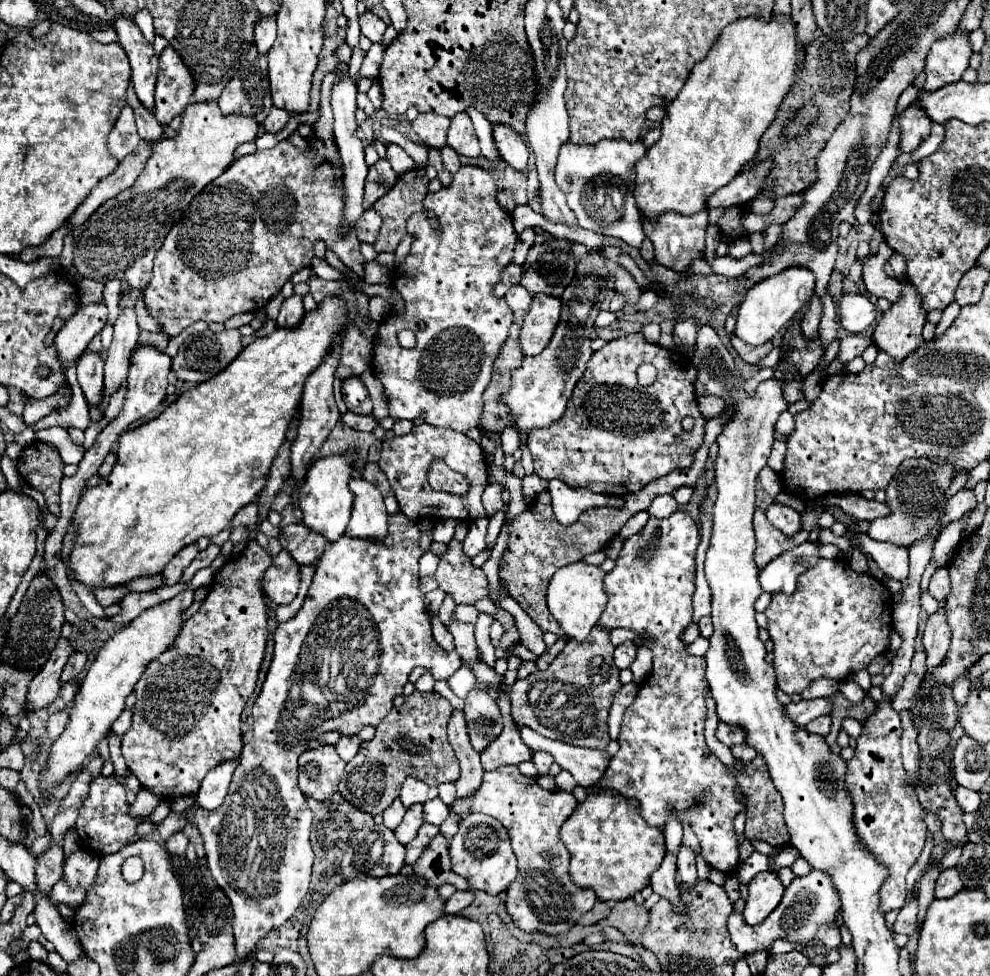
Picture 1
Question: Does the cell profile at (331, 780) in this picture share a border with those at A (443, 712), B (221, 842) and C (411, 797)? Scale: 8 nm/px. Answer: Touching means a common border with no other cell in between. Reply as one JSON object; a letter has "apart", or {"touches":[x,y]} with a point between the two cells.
{"A":{"touches":[341,776]},"B":{"touches":[297,775]},"C":"apart"}

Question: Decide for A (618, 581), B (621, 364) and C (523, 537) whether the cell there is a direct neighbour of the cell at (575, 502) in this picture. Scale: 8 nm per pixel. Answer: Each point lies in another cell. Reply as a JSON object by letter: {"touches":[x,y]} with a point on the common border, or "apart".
{"A":"apart","B":{"touches":[585,489]},"C":{"touches":[581,512]}}

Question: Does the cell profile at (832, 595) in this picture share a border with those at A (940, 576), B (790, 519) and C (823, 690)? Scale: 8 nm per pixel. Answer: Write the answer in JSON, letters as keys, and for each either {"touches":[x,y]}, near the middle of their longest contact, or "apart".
{"A":"apart","B":"apart","C":{"touches":[819,678]}}

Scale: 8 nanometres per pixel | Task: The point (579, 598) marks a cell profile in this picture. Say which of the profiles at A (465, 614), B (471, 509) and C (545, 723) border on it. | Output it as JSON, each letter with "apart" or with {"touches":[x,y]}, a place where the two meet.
{"A":"apart","B":"apart","C":{"touches":[584,639]}}

